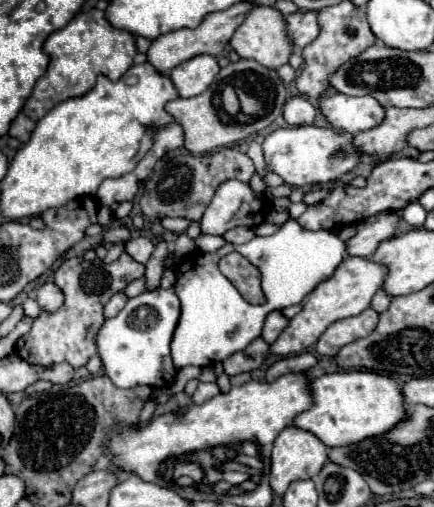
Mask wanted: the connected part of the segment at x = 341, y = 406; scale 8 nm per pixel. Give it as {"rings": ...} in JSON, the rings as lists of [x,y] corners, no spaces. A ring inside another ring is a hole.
{"rings":[[[374,371],[328,373],[310,385],[314,405],[300,413],[294,425],[314,433],[328,447],[354,445],[368,437],[380,437],[410,417],[402,393],[402,383]]]}

